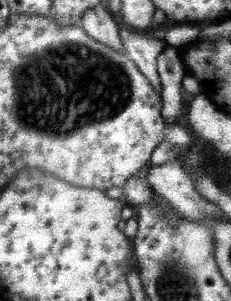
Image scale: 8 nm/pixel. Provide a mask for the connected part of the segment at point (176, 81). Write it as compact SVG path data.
M167 45L157 56L157 71L162 85L162 117L167 125L179 123L182 112L183 77L187 74L177 48Z

